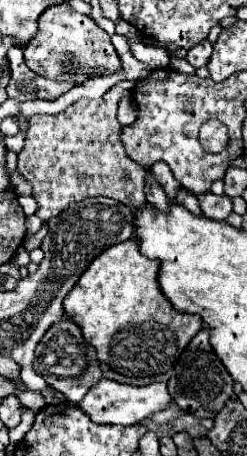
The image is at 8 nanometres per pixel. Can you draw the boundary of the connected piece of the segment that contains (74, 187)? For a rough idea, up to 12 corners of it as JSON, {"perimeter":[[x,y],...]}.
{"perimeter":[[115,84],[31,116],[19,172],[48,221],[87,196],[145,208]]}

